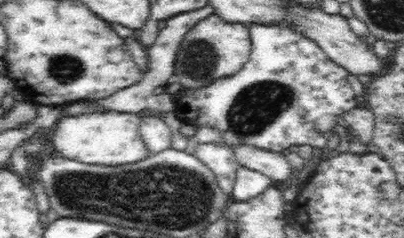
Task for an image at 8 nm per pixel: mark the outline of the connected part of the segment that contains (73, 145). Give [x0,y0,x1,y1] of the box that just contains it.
[53,110,150,166]

